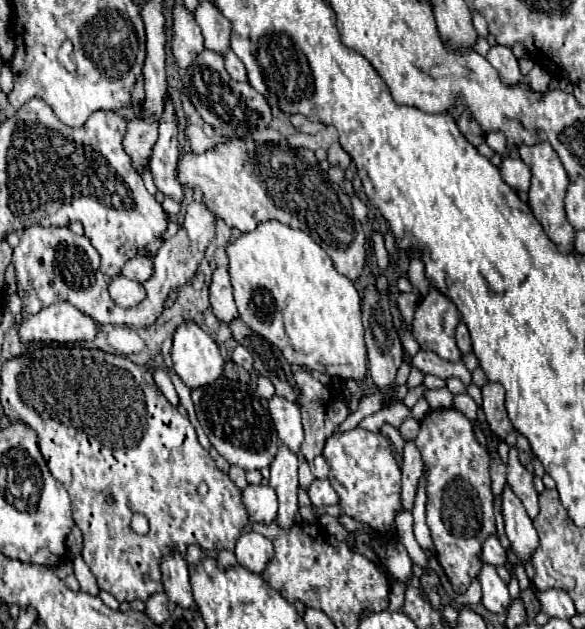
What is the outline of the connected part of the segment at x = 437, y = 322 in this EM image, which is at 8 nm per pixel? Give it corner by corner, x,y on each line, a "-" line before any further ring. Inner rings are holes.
431,287
413,315
413,337
425,351
437,353
441,359
459,361
463,355
455,345
455,327
461,313
455,303
439,289

